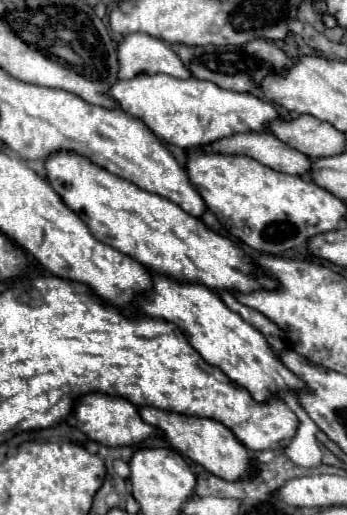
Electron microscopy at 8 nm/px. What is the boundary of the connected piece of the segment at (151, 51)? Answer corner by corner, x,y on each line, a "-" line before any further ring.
147,33
123,35
123,39
117,43
117,61
119,79
133,79
141,73
165,73
177,79
189,77
189,71
185,71
171,45

